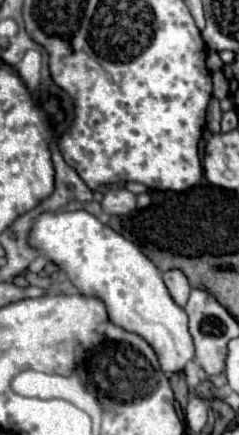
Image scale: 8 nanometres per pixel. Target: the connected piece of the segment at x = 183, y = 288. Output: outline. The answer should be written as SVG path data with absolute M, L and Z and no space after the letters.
M168 270L162 274L162 280L172 296L172 300L178 304L178 306L184 306L186 300L188 300L188 294L190 294L190 284L188 284L188 278L180 272L180 270Z

